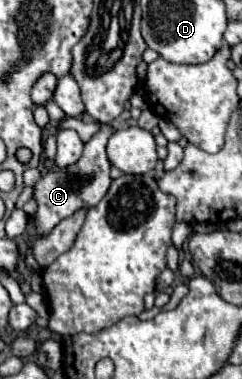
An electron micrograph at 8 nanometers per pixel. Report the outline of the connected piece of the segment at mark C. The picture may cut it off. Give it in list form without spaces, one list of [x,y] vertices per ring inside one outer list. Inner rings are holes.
[[[103,125],[103,129],[97,135],[93,135],[89,143],[85,143],[85,151],[77,163],[73,163],[65,169],[59,169],[59,171],[47,171],[35,183],[33,199],[37,201],[37,211],[33,215],[33,225],[35,225],[37,237],[49,235],[49,231],[53,231],[53,227],[59,221],[71,217],[75,211],[79,211],[83,207],[87,207],[87,209],[95,207],[105,197],[105,193],[111,185],[111,177],[109,177],[111,163],[105,155],[105,145],[107,145],[109,135],[111,135],[111,127]]]

